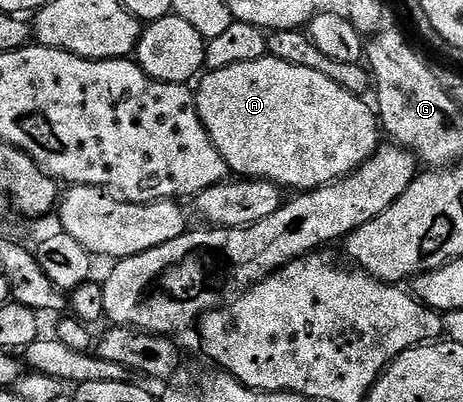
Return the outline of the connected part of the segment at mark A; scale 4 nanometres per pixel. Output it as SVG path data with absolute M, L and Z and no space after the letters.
M264 57L257 61L245 61L241 65L229 65L225 69L207 71L198 80L198 83L199 87L196 86L194 88L197 113L209 133L213 145L217 149L217 153L221 153L221 157L227 162L228 168L236 176L270 179L272 183L278 183L280 188L299 187L295 189L306 193L317 187L326 187L328 183L334 183L335 180L341 179L345 175L350 175L352 171L358 171L359 166L366 159L371 158L381 146L381 140L379 140L379 135L381 136L381 124L376 112L373 110L372 104L370 102L367 104L368 100L366 98L349 93L341 85L337 85L337 81L325 77L325 73L321 73L320 71L305 69L301 65L293 65L284 59Z

